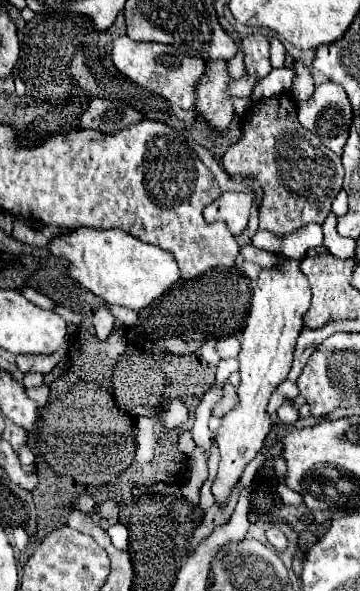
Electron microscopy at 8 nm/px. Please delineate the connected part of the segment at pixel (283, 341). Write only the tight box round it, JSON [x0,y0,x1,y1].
[212,256,312,502]

